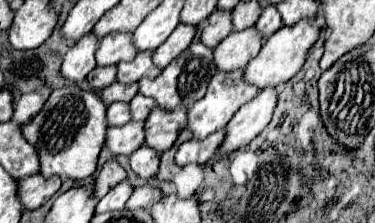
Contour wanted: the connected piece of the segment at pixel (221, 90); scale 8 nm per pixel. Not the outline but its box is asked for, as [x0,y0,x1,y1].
[187,68,259,140]

